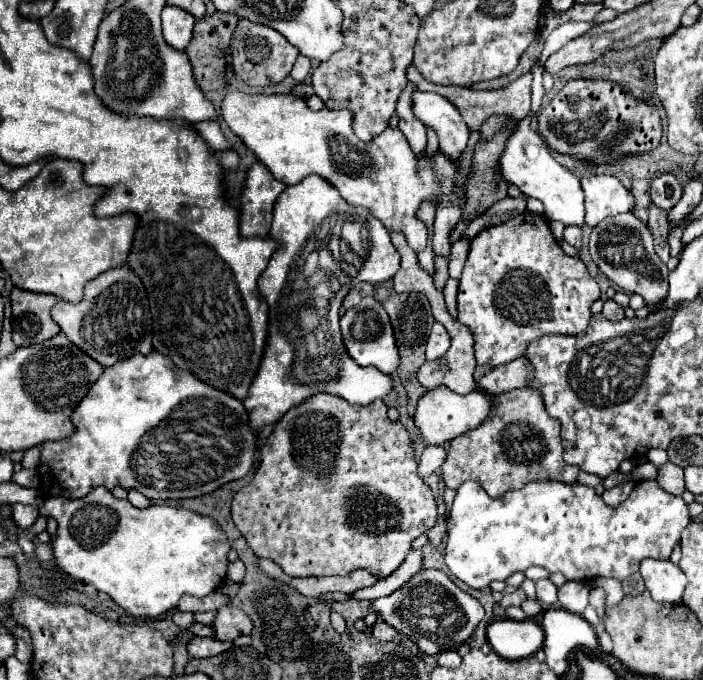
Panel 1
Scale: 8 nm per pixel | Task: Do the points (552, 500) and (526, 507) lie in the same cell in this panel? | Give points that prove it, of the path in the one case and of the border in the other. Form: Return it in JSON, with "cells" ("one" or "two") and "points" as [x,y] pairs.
{"cells":"one","points":[[536,504]]}

